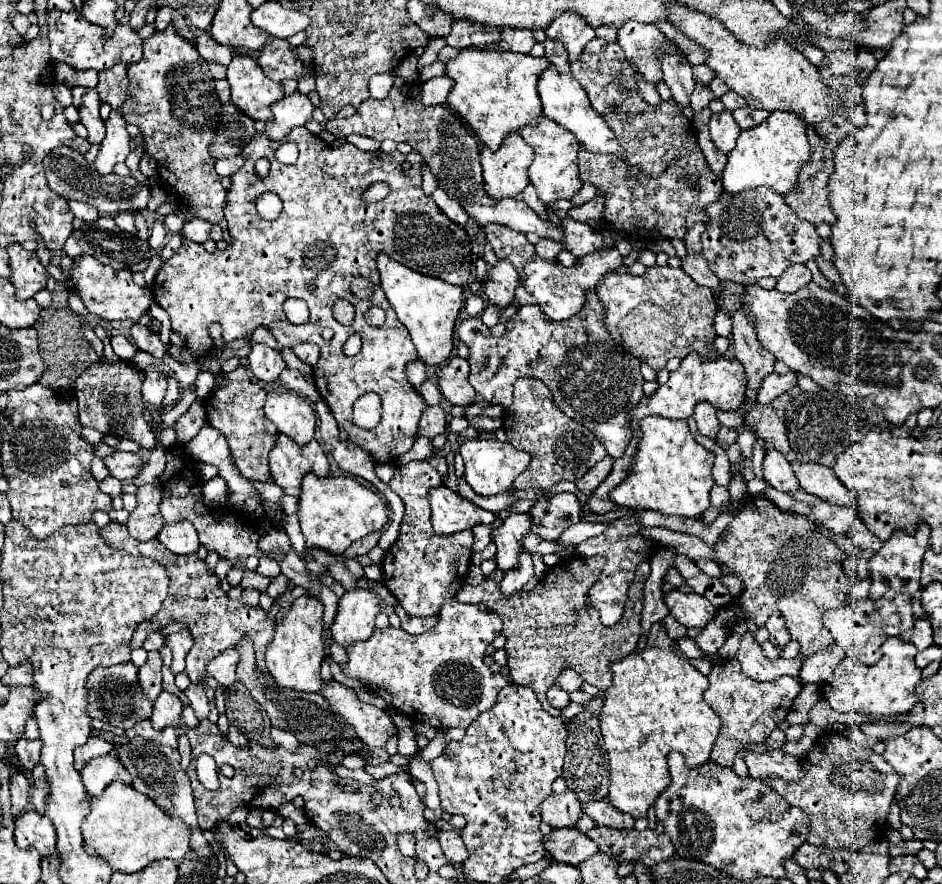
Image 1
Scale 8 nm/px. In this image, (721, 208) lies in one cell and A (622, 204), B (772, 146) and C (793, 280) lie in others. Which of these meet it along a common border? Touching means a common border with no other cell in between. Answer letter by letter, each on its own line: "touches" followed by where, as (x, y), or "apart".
A: touches (710, 204)
B: touches (773, 191)
C: touches (790, 265)

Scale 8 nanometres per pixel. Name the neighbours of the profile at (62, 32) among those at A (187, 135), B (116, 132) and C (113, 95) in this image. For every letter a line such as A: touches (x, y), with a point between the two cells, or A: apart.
A: touches (140, 54)
B: apart
C: touches (114, 64)

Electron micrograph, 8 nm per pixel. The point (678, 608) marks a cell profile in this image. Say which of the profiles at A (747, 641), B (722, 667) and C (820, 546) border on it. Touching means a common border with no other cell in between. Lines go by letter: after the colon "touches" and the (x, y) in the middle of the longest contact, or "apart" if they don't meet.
A: apart
B: apart
C: touches (711, 619)

